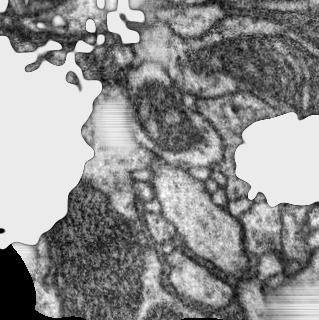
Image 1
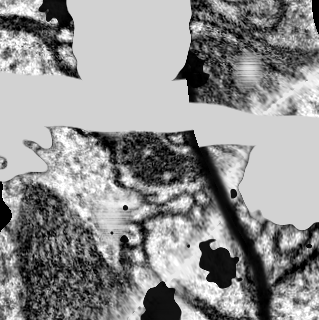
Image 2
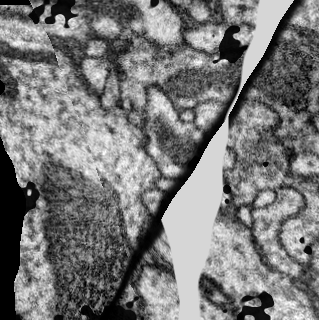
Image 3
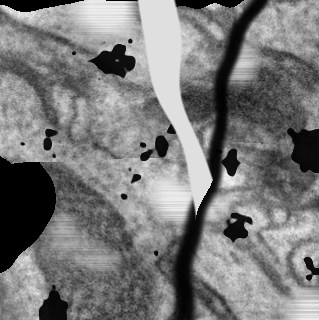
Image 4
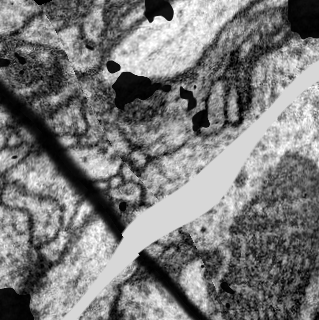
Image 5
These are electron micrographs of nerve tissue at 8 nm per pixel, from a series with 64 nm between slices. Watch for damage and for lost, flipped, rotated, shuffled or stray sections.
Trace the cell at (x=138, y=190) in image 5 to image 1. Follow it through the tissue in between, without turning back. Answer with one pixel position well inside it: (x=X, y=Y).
(x=144, y=191)

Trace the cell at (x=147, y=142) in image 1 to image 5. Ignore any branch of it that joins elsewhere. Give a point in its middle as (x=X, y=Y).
(x=101, y=162)

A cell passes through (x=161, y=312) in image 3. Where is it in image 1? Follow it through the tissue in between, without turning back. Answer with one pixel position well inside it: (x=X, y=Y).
(x=196, y=283)

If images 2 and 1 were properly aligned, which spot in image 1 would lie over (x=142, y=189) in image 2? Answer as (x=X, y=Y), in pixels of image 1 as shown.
(x=162, y=152)

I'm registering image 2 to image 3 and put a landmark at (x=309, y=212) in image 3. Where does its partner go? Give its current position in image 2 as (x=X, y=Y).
(x=275, y=237)

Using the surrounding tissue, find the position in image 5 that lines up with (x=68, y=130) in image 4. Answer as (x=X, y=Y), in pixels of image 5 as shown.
(x=228, y=115)

